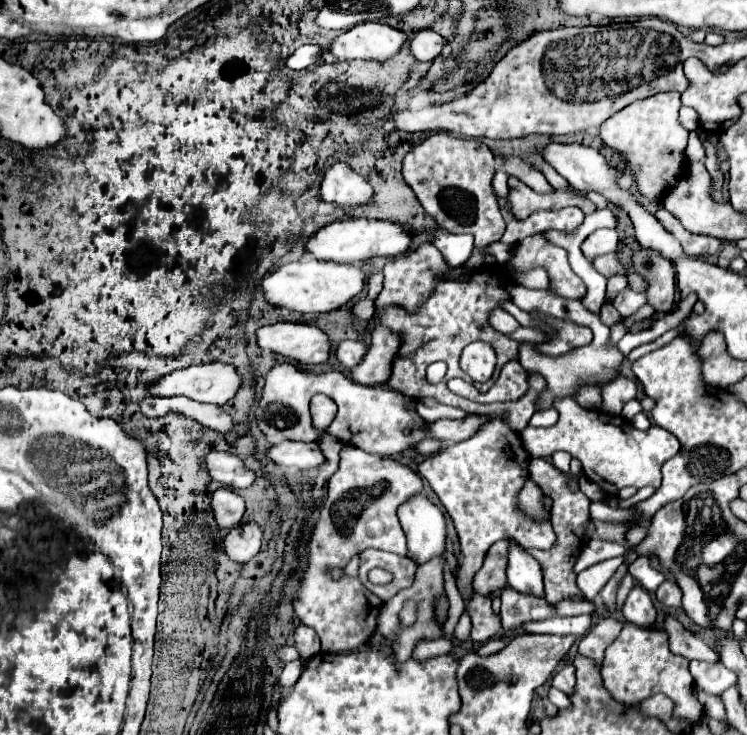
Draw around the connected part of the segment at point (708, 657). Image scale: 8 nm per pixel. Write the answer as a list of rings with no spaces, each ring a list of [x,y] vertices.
[[[666,614],[664,620],[664,630],[674,642],[670,642],[670,650],[678,656],[684,656],[688,660],[706,660],[706,662],[716,662],[718,654],[708,648],[698,636],[694,636],[690,630],[686,630],[676,618]]]

